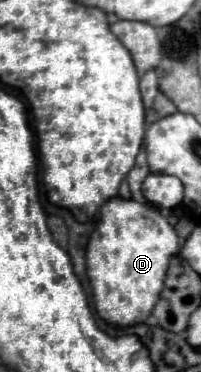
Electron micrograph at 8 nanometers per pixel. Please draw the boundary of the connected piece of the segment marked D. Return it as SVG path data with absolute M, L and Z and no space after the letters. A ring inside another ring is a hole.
M121 196L109 198L99 210L97 226L91 232L87 244L87 276L93 286L93 298L99 316L121 328L137 322L145 322L155 306L155 300L159 300L159 292L163 290L167 260L171 254L177 252L179 252L179 236L157 208L149 204L141 204L133 198L131 200L125 200Z

